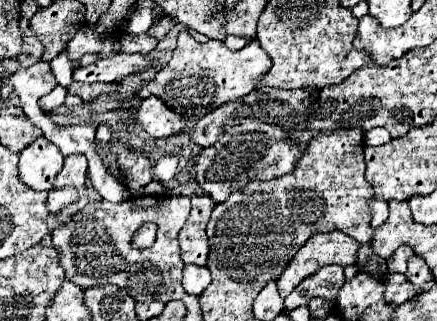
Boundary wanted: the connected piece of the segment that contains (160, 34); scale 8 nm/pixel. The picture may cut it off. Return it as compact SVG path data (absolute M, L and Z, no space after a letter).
M164 16L164 18L162 18L158 24L154 24L154 26L152 26L148 32L150 32L150 34L156 38L156 40L162 40L162 38L168 34L168 30L174 26L174 24L176 24L176 22L174 22L172 18L166 18L166 16Z

